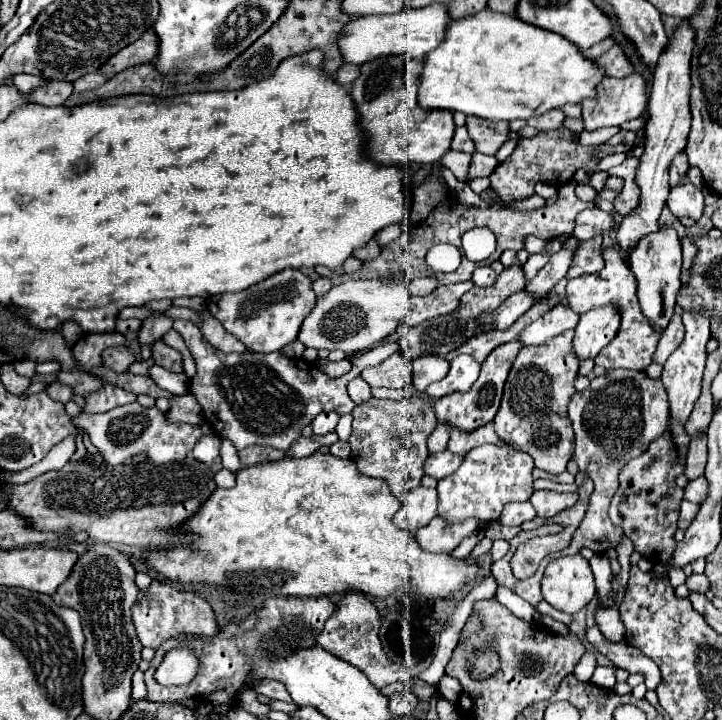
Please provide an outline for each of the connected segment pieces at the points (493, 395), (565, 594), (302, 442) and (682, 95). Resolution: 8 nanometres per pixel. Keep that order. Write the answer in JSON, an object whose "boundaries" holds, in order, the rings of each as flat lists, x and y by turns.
{"boundaries":[[[517,341,503,343,501,347,495,347,489,353,489,357,485,359,485,363,481,365,479,379,473,383,471,391,467,391,467,393,453,393,453,395,437,399,437,403,433,405,437,421,447,423,447,425,451,425,451,427,455,427,455,429,459,429,463,433,471,433,471,431,479,429,481,425,491,423,493,417,497,415,497,409,499,409,499,401,501,401,501,393,503,393,503,385,505,385,509,367,511,367,511,363,517,357,517,351,521,347,523,345,519,345]],[[581,555,551,561,541,579,543,599,565,613,581,611,595,597,593,571]],[[329,433,325,437,299,437,297,443,293,443,287,449,287,457,307,457,311,453,315,453,321,445,333,445,337,441,337,433]],[[689,19,683,21,677,29,669,47,657,61,657,69,653,75,653,85,649,93,647,113,649,119,645,123,645,145,643,155,639,159,639,167,635,171,635,183,641,191,639,205,624,217,617,229,617,245,625,253,625,261,629,263,629,253,635,245,653,231,659,231,659,215,665,207,665,199,669,195,669,163,677,155,677,151,685,149,691,113,689,113,689,55,693,49,693,29,689,27]]]}

